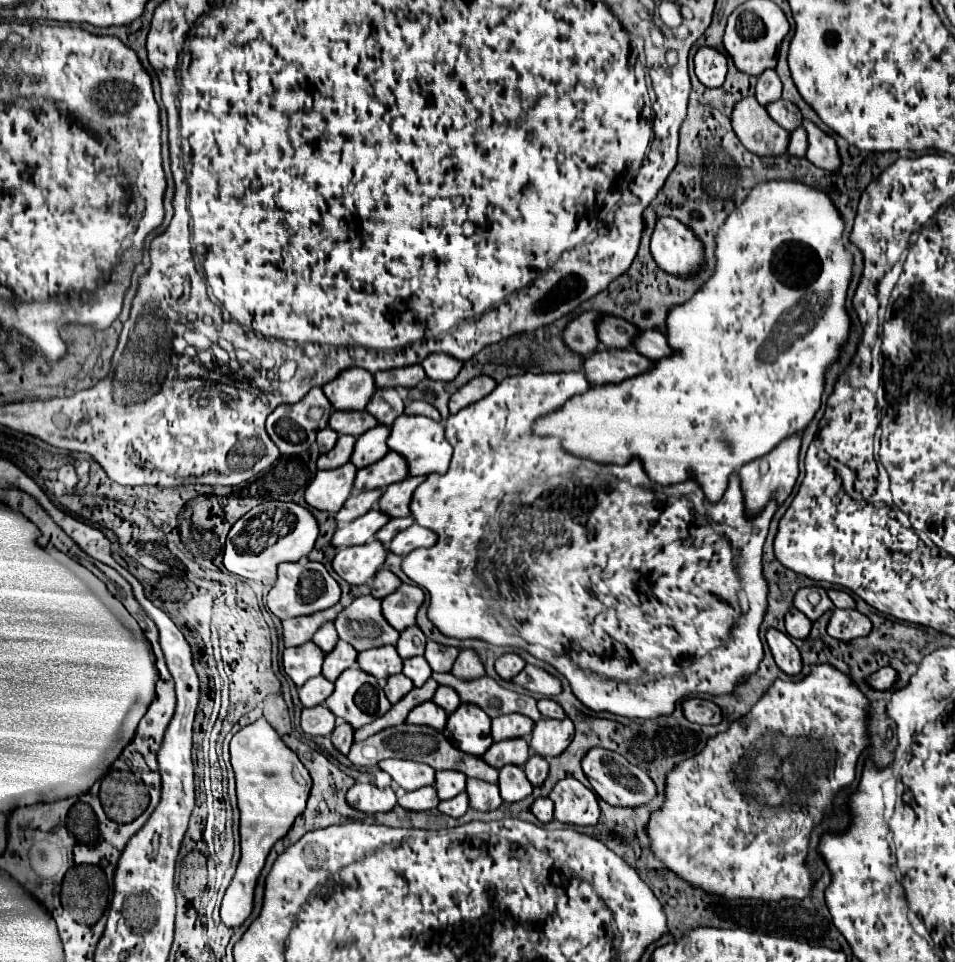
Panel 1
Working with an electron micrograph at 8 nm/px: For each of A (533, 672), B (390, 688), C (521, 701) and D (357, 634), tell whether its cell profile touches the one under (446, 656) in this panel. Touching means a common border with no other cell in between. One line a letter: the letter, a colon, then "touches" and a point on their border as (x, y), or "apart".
A: apart
B: apart
C: touches (442, 671)
D: apart

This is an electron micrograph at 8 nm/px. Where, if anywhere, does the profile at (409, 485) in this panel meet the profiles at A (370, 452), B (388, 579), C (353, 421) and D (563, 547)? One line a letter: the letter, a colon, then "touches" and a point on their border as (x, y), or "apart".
A: apart
B: apart
C: apart
D: touches (412, 496)

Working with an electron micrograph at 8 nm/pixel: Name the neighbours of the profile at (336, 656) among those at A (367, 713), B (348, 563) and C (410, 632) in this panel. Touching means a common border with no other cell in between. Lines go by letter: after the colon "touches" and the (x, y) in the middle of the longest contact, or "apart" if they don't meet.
A: touches (344, 669)
B: apart
C: apart

